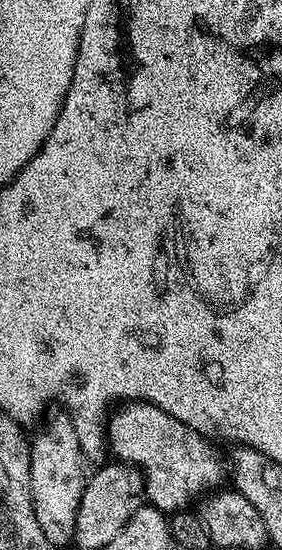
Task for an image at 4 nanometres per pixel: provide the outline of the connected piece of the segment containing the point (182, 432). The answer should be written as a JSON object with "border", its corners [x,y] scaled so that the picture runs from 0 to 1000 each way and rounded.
{"border":[[[454,731],[411,745],[422,747],[397,760],[390,755],[372,767],[376,816],[390,824],[397,818],[426,842],[489,856],[507,873],[518,911],[532,918],[582,931],[656,927],[681,918],[677,911],[688,915],[716,907],[727,895],[759,893],[787,878],[777,875],[798,869],[798,847],[777,842],[773,822],[723,791],[670,778],[660,767],[525,731]]]}

